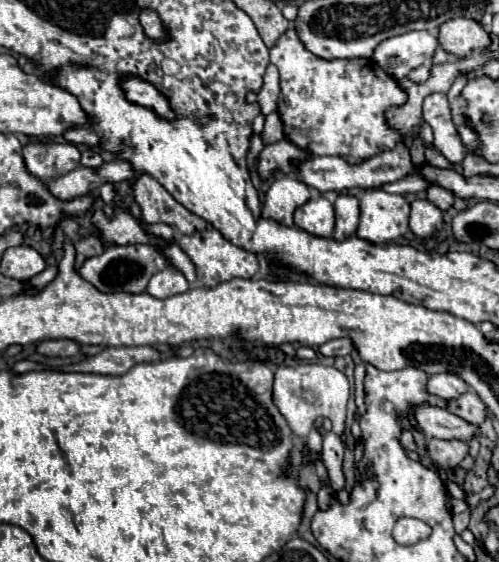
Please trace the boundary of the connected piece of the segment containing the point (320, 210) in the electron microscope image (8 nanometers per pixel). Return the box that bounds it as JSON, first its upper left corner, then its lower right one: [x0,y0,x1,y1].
[294,195,334,239]

